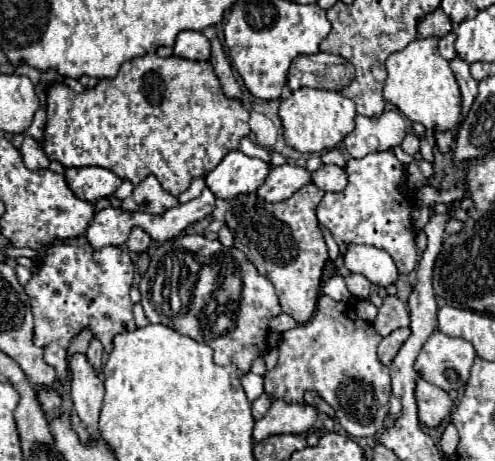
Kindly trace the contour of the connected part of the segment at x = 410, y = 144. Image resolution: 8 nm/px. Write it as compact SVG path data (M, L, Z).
M407 133L407 137L401 143L401 149L409 155L415 155L419 151L419 137L415 133Z

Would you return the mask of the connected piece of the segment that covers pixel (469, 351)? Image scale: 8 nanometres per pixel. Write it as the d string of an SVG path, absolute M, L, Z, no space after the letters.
M439 329L421 347L415 371L431 385L445 391L465 387L475 359L475 349L465 339L453 339Z

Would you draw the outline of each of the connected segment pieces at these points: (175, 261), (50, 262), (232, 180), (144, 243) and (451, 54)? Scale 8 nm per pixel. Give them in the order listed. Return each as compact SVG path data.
M183 235L177 239L169 239L161 243L151 255L149 269L141 277L139 283L141 305L151 323L161 323L173 327L177 333L195 339L197 343L209 345L215 351L217 365L237 365L237 375L243 377L249 373L253 359L261 357L267 347L267 321L273 315L281 313L277 293L273 285L259 275L255 265L237 249L223 247L219 241L211 241L203 235Z
M89 243L85 245L55 245L47 251L45 259L39 265L39 271L31 281L25 285L25 293L31 301L31 311L35 317L35 331L33 331L33 343L43 349L43 359L57 371L57 379L65 381L67 377L67 347L75 335L79 335L83 329L91 329L93 337L103 343L105 353L113 349L113 337L125 329L135 329L133 321L133 301L129 299L129 289L133 283L135 265L129 257L129 251L123 251L121 247L109 245L101 251L95 251Z
M231 151L211 173L207 173L205 181L217 199L231 199L239 193L257 191L269 173L271 165L267 161Z
M133 227L129 239L127 239L127 247L129 251L133 253L141 253L141 251L147 251L151 245L151 237L141 229L141 227Z
M449 33L449 35L445 35L445 37L439 39L439 53L447 61L451 61L451 59L457 57L457 51L455 51L453 43L455 43L455 35L453 33Z

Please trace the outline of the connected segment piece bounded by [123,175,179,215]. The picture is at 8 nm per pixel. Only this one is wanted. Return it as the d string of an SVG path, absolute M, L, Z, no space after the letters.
M155 175L145 177L133 189L133 193L123 201L125 211L143 211L143 213L151 213L151 215L161 215L175 205L179 205L177 197L167 193Z

